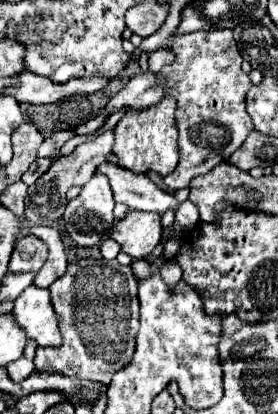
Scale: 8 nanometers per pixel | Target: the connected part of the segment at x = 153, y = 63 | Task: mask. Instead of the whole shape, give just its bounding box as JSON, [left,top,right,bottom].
[148,49,175,73]

